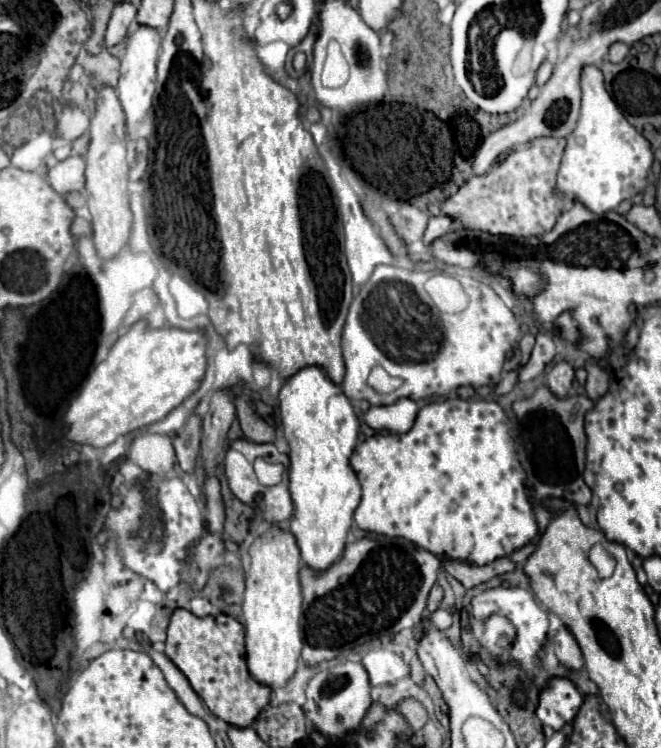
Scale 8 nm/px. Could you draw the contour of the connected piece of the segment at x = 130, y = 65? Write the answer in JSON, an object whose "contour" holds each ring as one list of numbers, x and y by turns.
{"contour":[[134,25,126,37,126,47,124,47,122,63,120,63,120,81,118,81,116,91,118,91,118,99,124,107,128,127,132,127,134,121,140,121,152,105,160,41,162,41,160,31,156,27,148,27,148,25]]}

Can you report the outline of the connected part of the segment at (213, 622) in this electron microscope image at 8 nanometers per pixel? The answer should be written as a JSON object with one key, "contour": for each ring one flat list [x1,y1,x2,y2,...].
{"contour":[[176,609,172,613,168,631,166,631,166,655,170,657,170,661,186,675,186,679,190,681,192,689,202,697,202,701,206,703,206,707,222,721,226,721,228,725,234,727,248,727,254,723,254,719,258,717,258,713,268,705,270,701,270,687,260,685,258,681,254,681,248,673,246,667,246,649,244,649,244,627,228,615,216,615,216,617,196,617,186,609]]}

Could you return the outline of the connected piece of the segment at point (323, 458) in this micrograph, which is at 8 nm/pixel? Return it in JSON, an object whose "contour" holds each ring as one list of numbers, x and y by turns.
{"contour":[[304,367,292,379,282,385,280,391,280,417,282,417,282,433,288,441,288,491,294,503,294,513,290,517,288,529,296,539,302,561,314,571,326,571,330,565,340,561,344,547,348,543,348,531,352,525,352,515,360,503,360,483,356,473,350,467,350,455,356,447,358,439,358,415,352,403,346,399,342,389,326,379,320,367]]}

